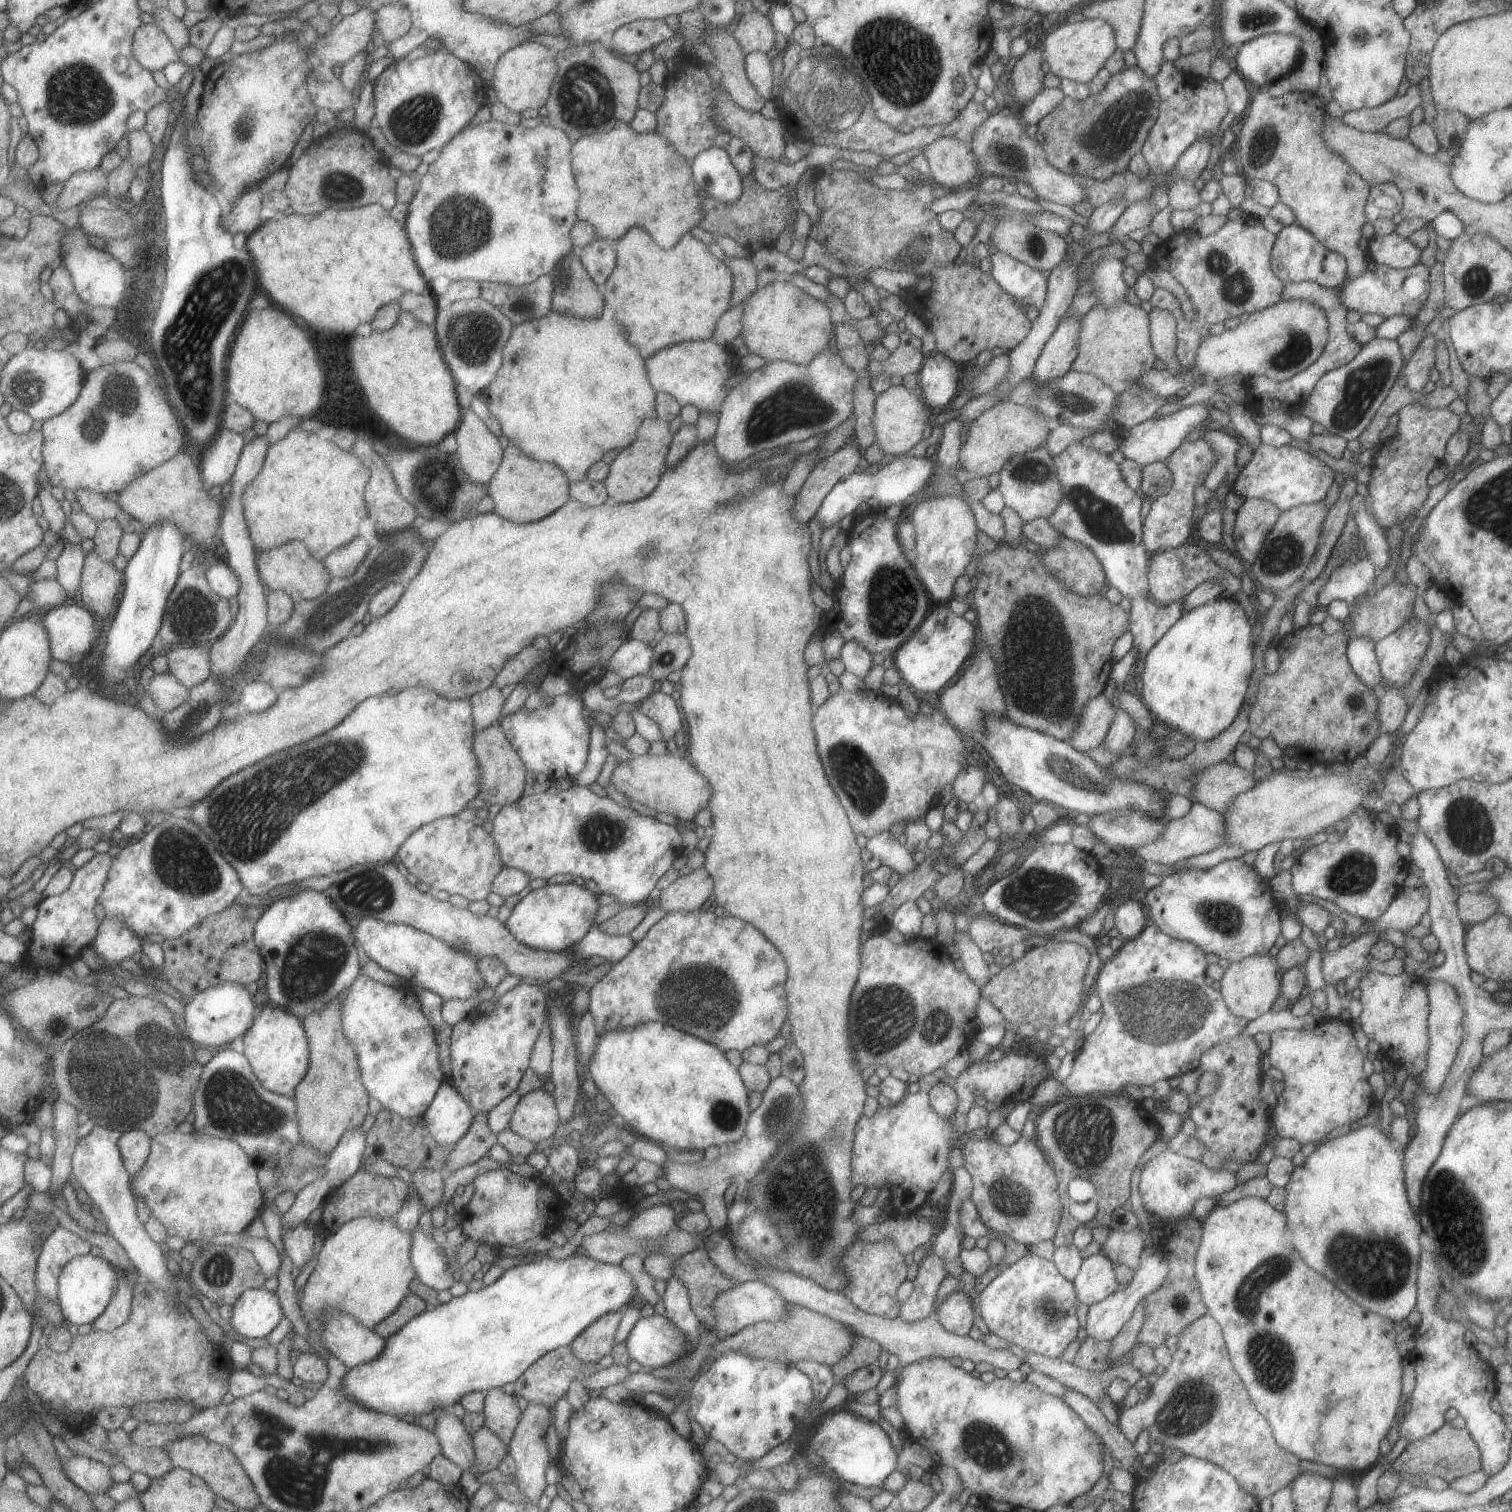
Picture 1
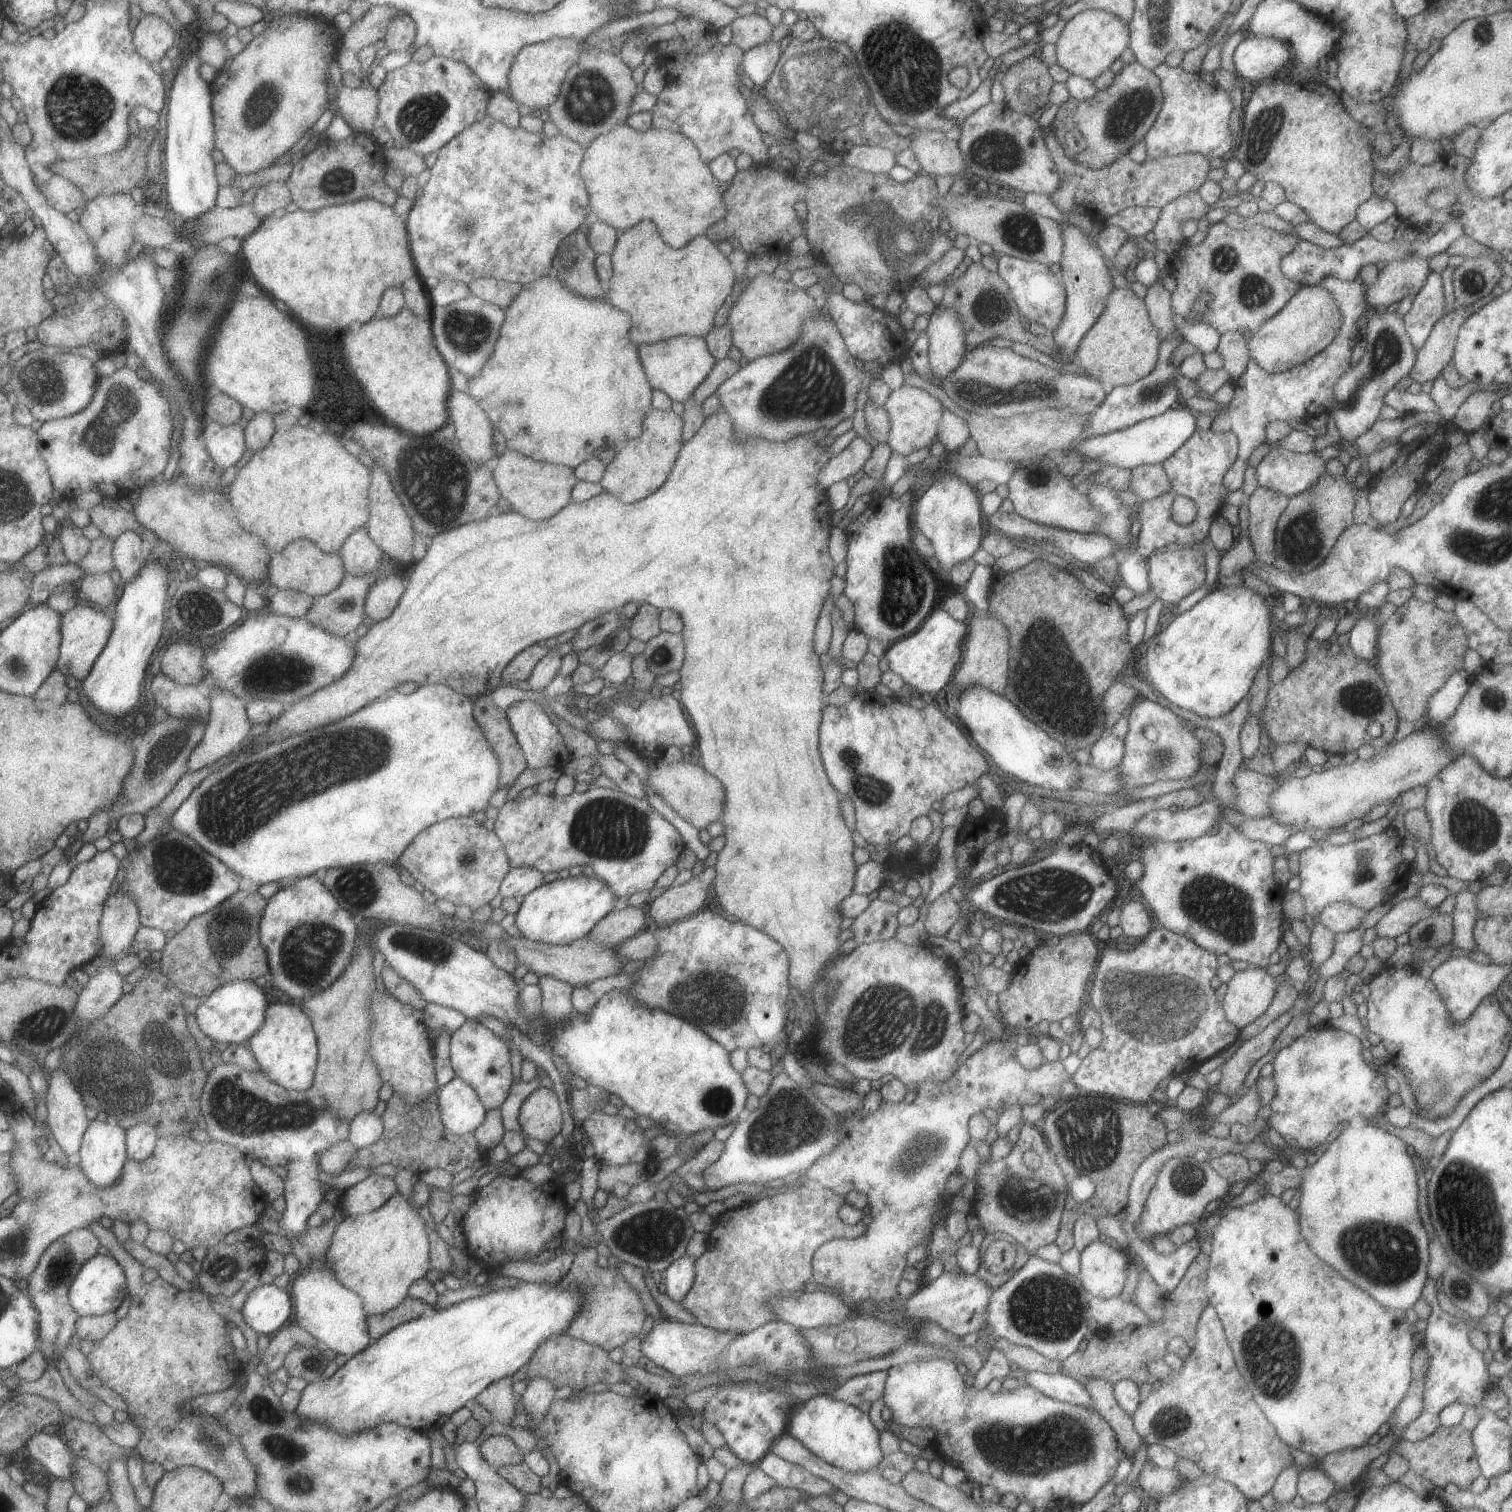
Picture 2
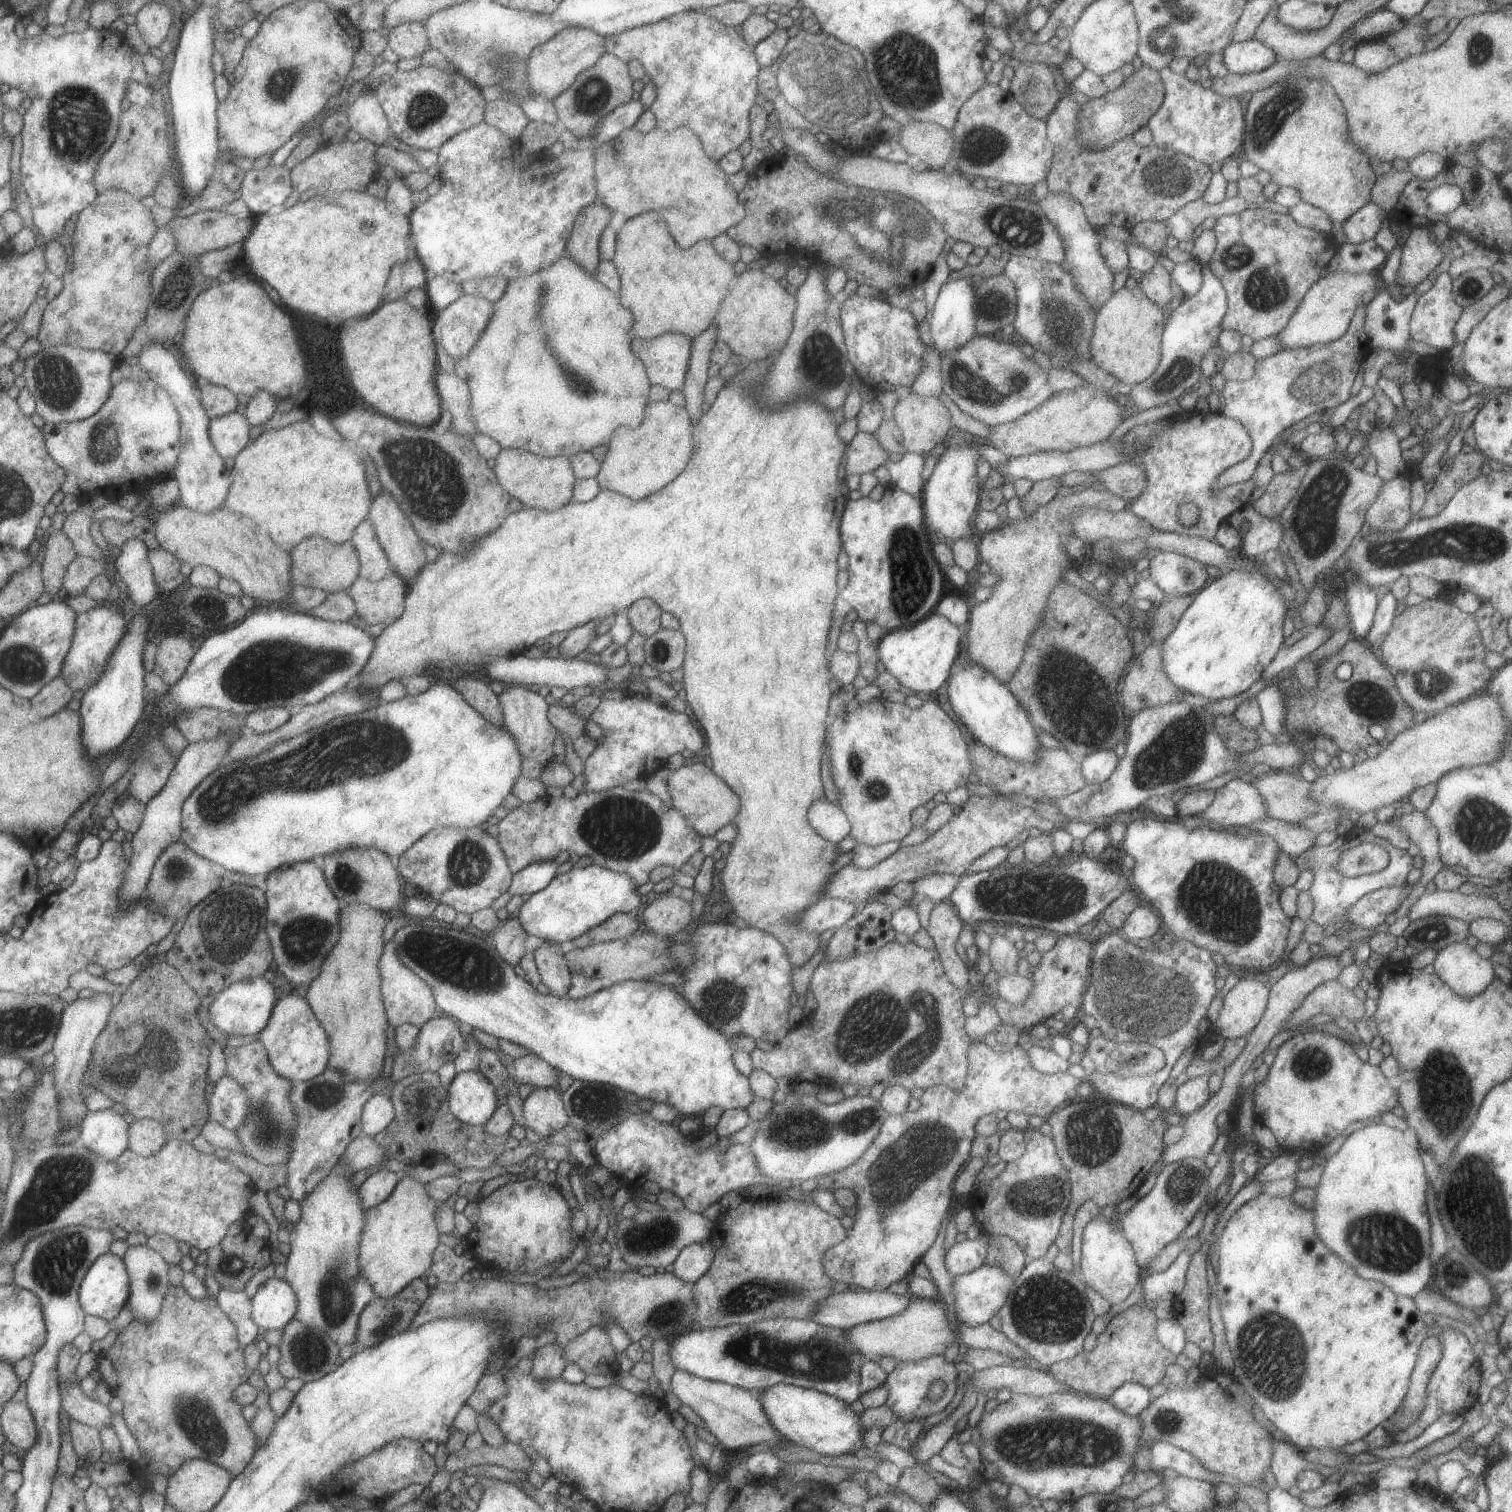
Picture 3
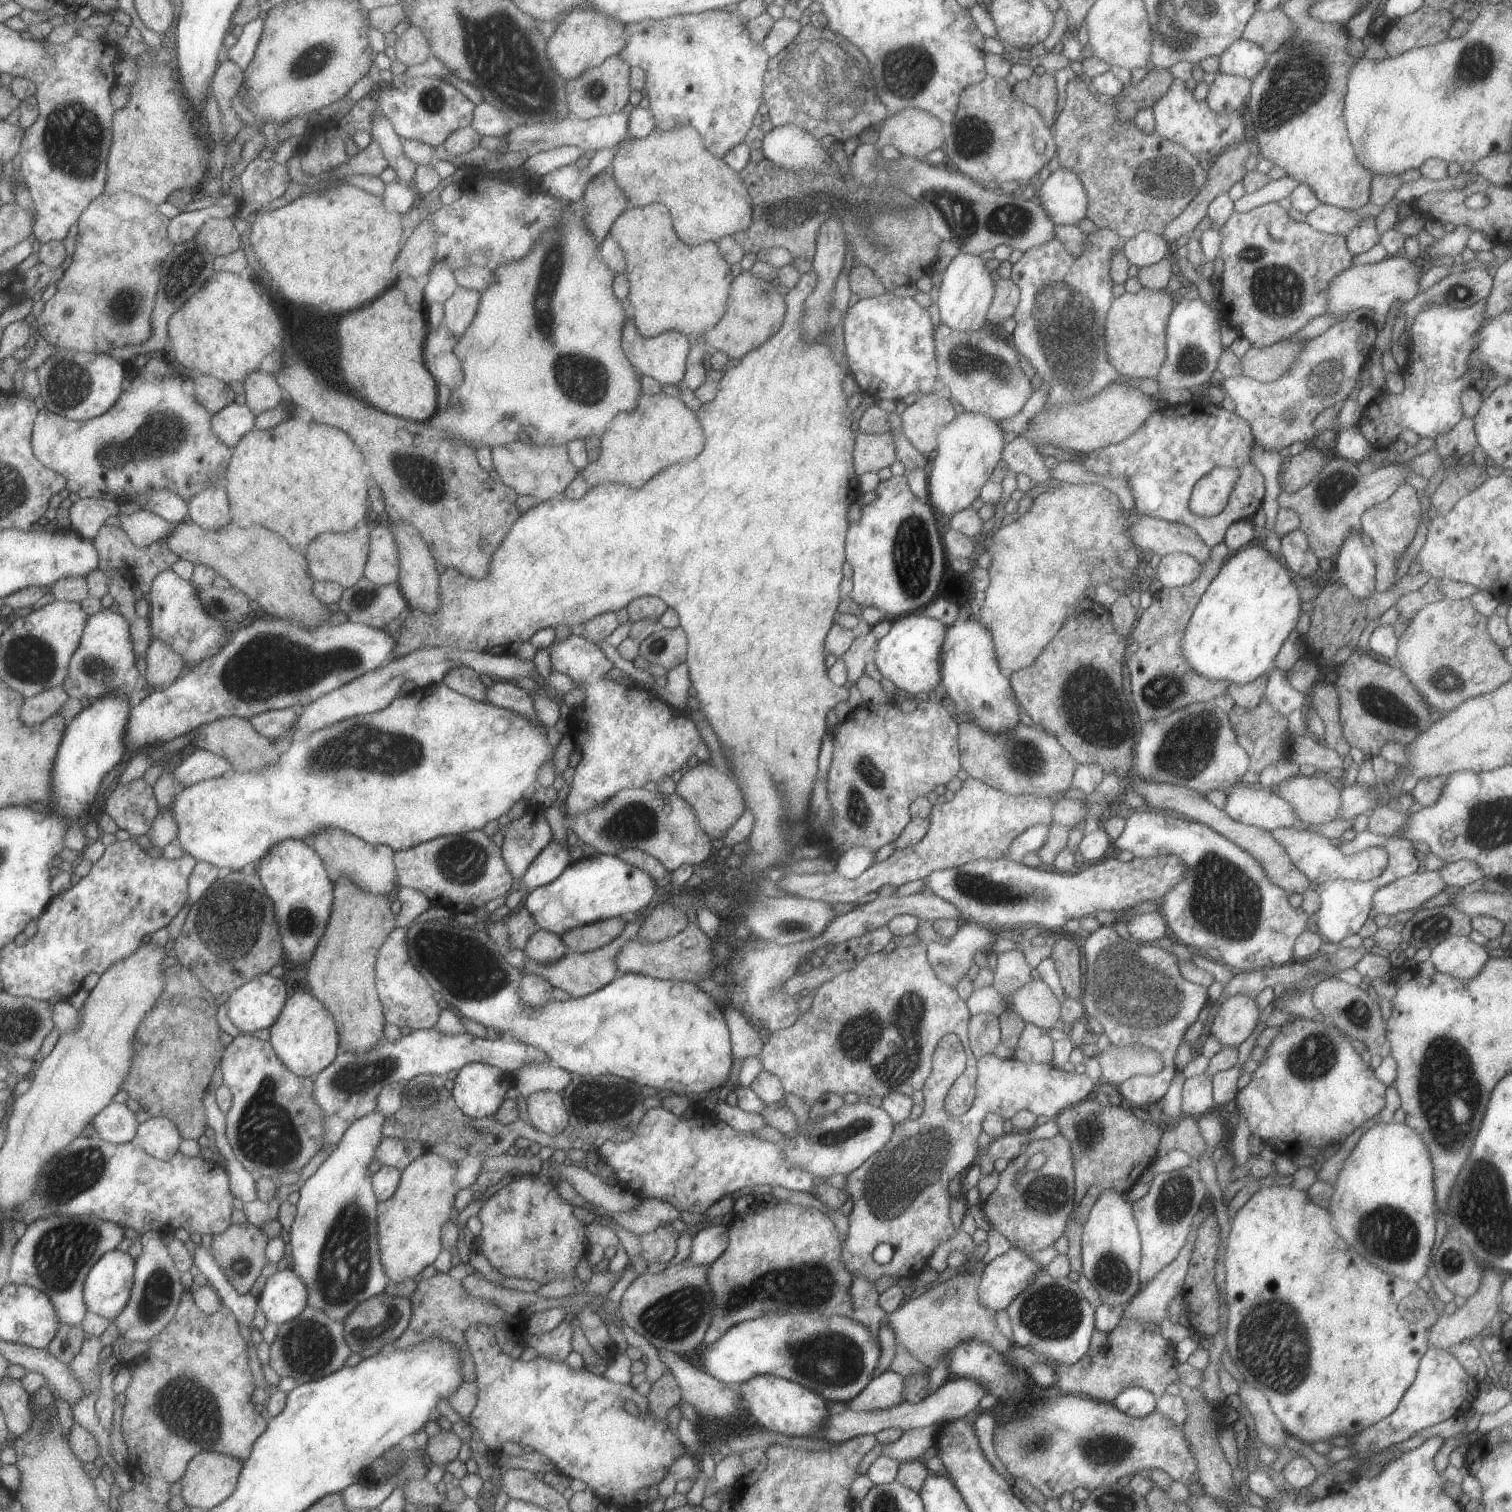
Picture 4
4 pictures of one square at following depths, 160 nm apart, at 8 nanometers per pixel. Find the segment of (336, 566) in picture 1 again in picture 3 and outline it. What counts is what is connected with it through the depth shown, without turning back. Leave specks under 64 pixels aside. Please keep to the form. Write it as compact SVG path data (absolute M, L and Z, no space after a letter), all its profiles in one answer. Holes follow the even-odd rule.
M367 520L359 524L350 541L356 548L360 562L358 576L366 578L372 583L381 581L390 572L391 566L371 522Z

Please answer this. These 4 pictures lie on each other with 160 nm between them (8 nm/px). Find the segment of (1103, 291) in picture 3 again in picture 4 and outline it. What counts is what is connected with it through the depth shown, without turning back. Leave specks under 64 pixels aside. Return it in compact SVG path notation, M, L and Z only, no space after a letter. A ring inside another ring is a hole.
M1057 167L1041 183L1037 199L1053 224L1077 225L1085 217L1086 190L1074 170Z

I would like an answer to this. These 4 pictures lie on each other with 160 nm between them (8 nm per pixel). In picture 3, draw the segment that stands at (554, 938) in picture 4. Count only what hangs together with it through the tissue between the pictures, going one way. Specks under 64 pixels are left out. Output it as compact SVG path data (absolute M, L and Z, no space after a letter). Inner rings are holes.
M543 941L532 950L540 982L548 988L548 994L556 997L565 996L570 985L570 970L566 965L560 945Z

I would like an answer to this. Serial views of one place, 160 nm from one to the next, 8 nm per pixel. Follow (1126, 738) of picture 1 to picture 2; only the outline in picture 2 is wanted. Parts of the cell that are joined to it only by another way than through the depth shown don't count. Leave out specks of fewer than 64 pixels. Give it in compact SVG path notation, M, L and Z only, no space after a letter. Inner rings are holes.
M1107 733L1097 738L1087 752L1090 766L1095 766L1099 770L1111 770L1111 768L1116 768L1123 759L1124 740Z

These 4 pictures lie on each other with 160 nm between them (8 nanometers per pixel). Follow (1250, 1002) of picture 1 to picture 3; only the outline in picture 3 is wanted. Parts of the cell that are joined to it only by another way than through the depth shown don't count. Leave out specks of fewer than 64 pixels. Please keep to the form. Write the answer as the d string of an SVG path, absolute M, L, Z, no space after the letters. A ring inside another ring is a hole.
M1241 979L1223 996L1221 1011L1209 1029L1223 1039L1245 1037L1265 1011L1270 986L1253 979Z

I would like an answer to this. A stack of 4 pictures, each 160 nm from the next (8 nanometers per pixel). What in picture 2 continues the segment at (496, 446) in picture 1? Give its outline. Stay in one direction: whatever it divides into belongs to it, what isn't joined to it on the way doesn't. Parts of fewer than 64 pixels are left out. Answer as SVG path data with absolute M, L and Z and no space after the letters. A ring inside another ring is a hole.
M451 390L447 400L447 413L455 429L454 440L459 449L473 464L487 464L495 456L491 440L493 430L479 404L467 393Z

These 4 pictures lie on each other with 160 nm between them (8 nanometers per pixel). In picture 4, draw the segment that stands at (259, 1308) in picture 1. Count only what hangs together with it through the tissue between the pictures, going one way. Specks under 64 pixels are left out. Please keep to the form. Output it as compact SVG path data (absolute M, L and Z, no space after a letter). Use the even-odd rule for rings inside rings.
M286 1268L267 1278L259 1299L268 1320L280 1326L309 1306L310 1288L292 1268Z

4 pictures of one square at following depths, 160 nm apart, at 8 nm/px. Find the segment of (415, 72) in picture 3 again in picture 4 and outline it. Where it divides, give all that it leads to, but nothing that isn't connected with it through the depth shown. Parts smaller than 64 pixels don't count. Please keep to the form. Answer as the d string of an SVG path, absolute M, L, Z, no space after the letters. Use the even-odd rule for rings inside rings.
M403 73L393 75L387 83L381 83L378 103L381 116L385 117L393 127L393 130L401 139L415 139L435 147L441 144L450 132L469 127L473 118L474 104L451 84L446 84L439 77L407 77Z

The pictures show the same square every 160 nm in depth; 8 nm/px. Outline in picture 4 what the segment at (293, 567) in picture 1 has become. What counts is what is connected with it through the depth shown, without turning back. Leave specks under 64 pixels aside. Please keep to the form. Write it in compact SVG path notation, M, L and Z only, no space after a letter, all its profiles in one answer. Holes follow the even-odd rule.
M372 522L359 523L354 529L346 533L327 531L320 534L308 546L306 555L310 562L311 576L317 581L331 581L343 588L355 585L365 576L365 564L369 554L368 534Z

